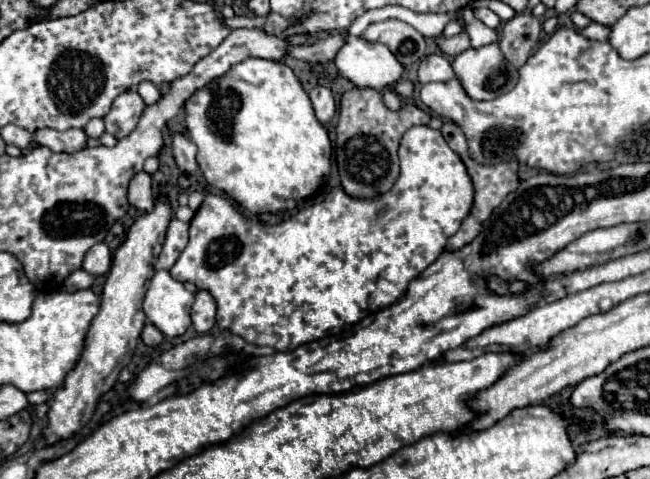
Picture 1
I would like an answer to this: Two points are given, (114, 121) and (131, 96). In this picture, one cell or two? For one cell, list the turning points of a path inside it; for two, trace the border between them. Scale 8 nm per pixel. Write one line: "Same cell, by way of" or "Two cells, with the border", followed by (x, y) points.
Same cell, by way of (117, 114)

